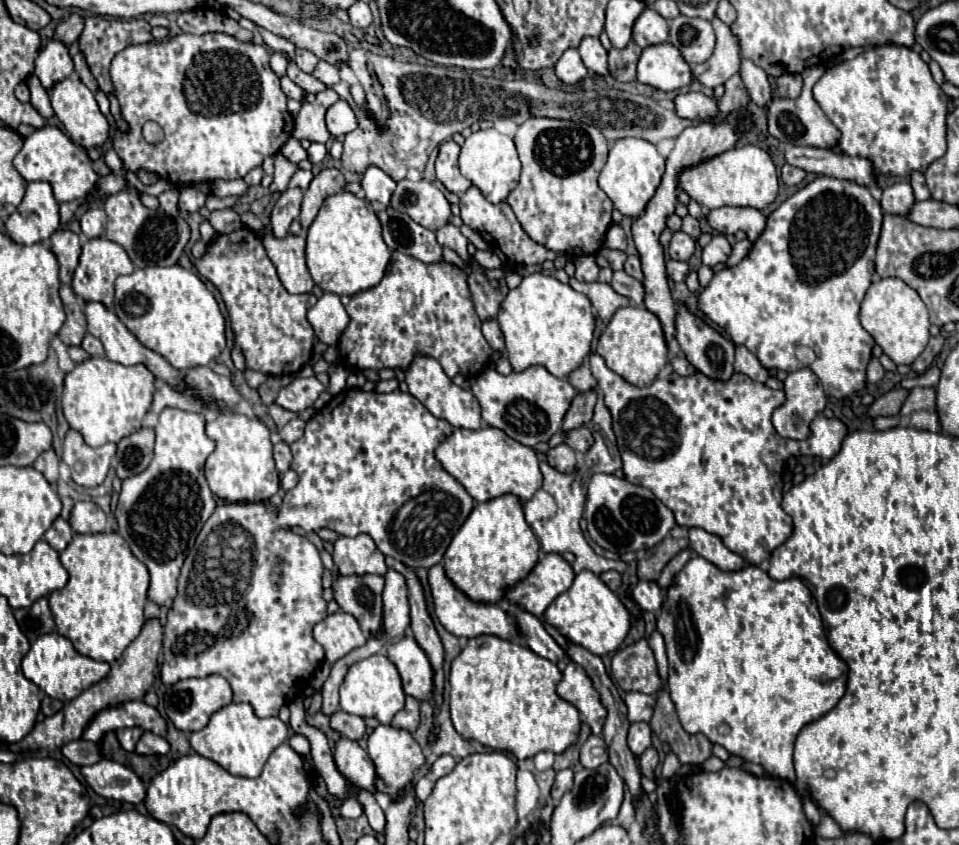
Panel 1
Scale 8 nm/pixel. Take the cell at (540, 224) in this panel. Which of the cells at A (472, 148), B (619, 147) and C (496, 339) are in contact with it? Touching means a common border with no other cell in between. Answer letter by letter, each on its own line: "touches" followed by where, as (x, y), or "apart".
A: touches (520, 171)
B: touches (598, 177)
C: apart

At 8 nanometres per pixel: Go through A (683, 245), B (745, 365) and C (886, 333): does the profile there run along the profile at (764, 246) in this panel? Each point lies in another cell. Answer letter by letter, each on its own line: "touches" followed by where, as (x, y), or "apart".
A: apart
B: touches (754, 356)
C: touches (859, 314)

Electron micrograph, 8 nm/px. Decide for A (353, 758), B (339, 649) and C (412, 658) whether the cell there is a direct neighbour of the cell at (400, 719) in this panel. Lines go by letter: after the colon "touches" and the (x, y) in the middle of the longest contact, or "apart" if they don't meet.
A: apart
B: apart
C: touches (413, 697)

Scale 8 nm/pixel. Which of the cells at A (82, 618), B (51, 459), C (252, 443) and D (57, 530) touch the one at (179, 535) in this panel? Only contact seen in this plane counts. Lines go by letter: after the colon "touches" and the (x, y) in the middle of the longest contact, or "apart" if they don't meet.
A: touches (138, 560)
B: apart
C: touches (206, 461)
D: apart

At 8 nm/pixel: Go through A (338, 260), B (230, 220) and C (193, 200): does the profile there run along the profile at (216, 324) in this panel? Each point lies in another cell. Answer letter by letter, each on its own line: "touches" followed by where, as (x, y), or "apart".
A: apart
B: apart
C: apart

